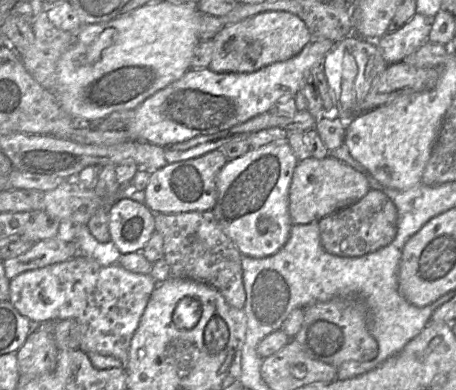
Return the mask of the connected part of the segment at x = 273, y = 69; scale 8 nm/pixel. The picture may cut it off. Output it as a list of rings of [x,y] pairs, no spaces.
[[[329,39],[312,40],[296,56],[276,62],[250,73],[214,73],[208,68],[189,69],[180,79],[147,98],[134,111],[135,115],[126,132],[131,140],[143,141],[157,146],[184,142],[200,135],[211,135],[244,123],[269,111],[276,103],[295,96],[304,87],[304,80],[320,67],[326,54],[336,42]]]

